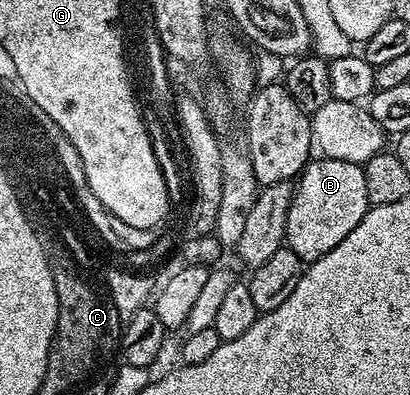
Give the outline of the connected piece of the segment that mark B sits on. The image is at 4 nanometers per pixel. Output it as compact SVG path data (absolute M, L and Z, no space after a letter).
M311 159L302 169L292 188L286 215L285 247L291 248L303 262L319 260L328 250L340 246L364 218L372 206L368 202L368 186L364 186L364 167L352 162Z

